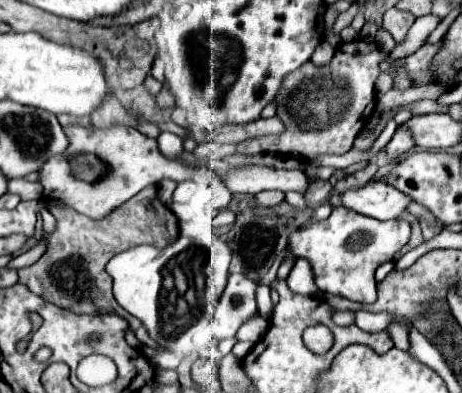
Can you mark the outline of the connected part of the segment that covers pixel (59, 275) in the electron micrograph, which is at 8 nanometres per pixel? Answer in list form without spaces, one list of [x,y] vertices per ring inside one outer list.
[[[151,185],[143,189],[137,197],[129,199],[125,205],[117,207],[111,215],[95,221],[81,213],[77,213],[71,207],[51,207],[51,213],[55,217],[55,229],[51,233],[43,233],[43,241],[47,243],[45,253],[39,257],[37,263],[17,269],[19,283],[29,287],[31,293],[39,295],[41,299],[61,307],[69,309],[79,315],[107,315],[115,313],[119,317],[125,317],[129,321],[129,327],[133,329],[135,337],[147,345],[153,347],[153,339],[121,305],[117,305],[113,297],[113,279],[105,273],[105,263],[139,243],[147,243],[153,247],[165,247],[173,243],[179,235],[177,229],[177,217],[175,213],[157,197],[157,187]]]

